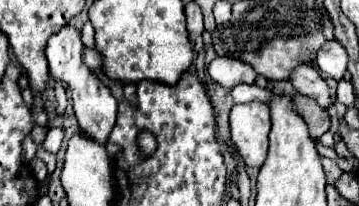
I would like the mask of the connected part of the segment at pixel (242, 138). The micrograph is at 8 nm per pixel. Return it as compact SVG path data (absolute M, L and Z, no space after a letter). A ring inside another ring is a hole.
M262 101L234 105L230 111L230 133L246 167L262 167L270 133L268 105Z

